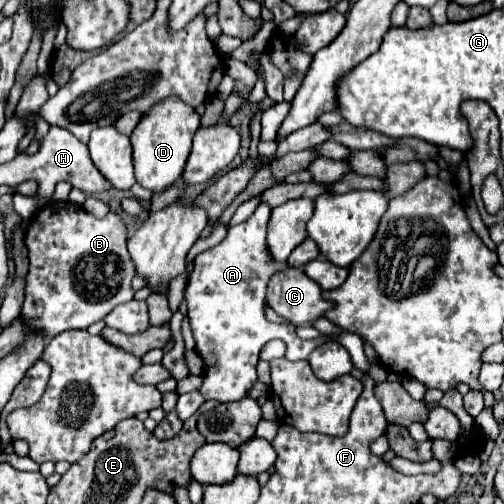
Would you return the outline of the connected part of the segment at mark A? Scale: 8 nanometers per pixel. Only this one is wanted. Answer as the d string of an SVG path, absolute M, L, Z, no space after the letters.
M258 205L252 217L236 227L230 227L226 237L216 247L196 257L194 271L184 289L190 327L196 341L194 349L204 363L204 381L200 385L204 399L228 403L246 397L248 389L256 381L260 349L272 339L282 339L286 343L285 357L292 361L308 359L308 355L314 351L312 347L330 341L330 337L302 341L296 335L294 325L276 325L266 319L266 283L270 275L288 267L288 263L276 261L268 251L268 219L270 207Z

